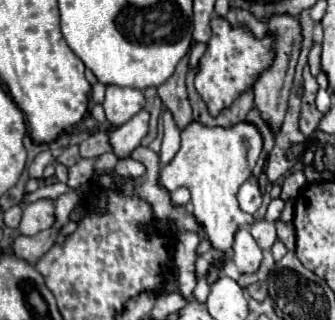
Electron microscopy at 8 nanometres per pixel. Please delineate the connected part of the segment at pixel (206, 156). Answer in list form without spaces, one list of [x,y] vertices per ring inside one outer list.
[[[192,121],[182,129],[182,147],[170,165],[160,171],[160,183],[174,191],[188,187],[192,191],[194,217],[202,225],[202,237],[212,241],[212,247],[226,253],[224,261],[230,261],[228,251],[232,249],[234,235],[240,223],[246,223],[248,213],[240,211],[236,191],[250,177],[250,173],[262,153],[264,139],[256,125],[240,121],[232,127],[206,127]]]

